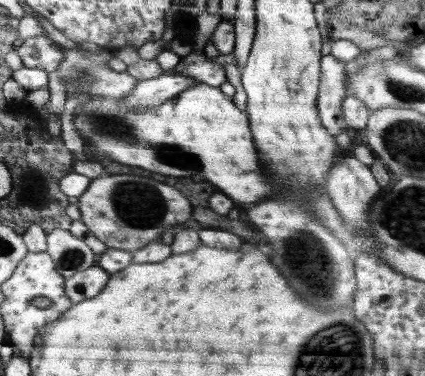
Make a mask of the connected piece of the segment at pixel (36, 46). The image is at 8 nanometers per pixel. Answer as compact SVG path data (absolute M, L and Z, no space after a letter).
M48 35L23 41L16 49L23 56L26 67L40 67L50 73L57 72L66 60L66 51Z

